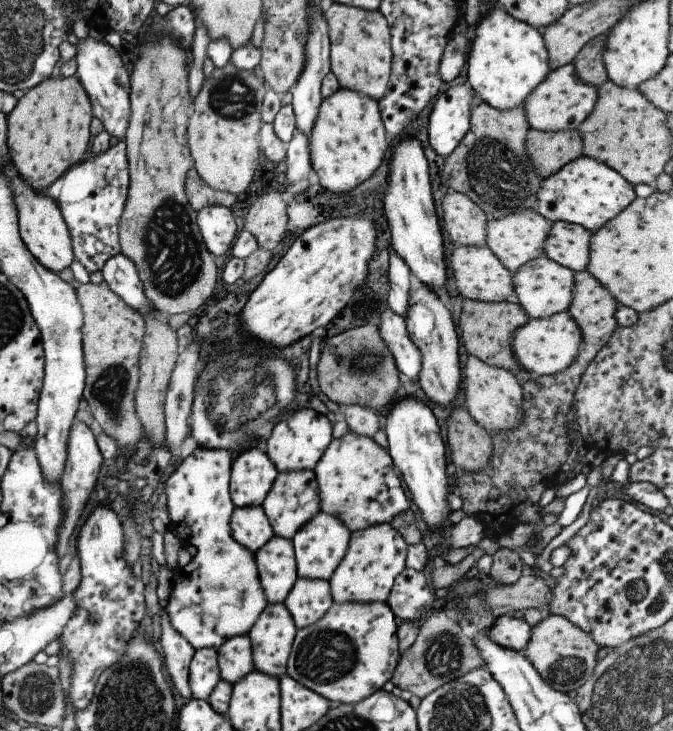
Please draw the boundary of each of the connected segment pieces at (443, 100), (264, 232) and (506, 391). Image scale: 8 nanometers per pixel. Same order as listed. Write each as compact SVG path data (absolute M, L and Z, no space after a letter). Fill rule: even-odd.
M466 84L451 86L433 101L427 121L429 146L439 156L449 156L469 128L469 99L473 95Z
M267 193L250 204L242 228L253 236L259 249L270 251L281 242L286 222L286 199L279 193Z
M467 355L467 362L461 367L460 388L463 388L462 406L469 416L480 424L489 434L497 431L514 429L522 417L522 388L515 381L511 371L501 367L494 367Z

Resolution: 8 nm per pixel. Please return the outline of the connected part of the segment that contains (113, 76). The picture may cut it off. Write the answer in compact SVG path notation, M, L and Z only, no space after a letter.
M91 33L85 39L79 40L74 56L76 62L74 75L90 100L92 116L101 121L102 127L109 136L123 141L130 115L129 74L121 63L119 53L116 53L105 41L101 40L99 34Z

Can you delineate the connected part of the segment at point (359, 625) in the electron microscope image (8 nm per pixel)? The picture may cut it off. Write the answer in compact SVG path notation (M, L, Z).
M332 601L325 614L317 622L296 629L286 662L286 674L301 686L307 687L328 701L355 704L381 689L383 684L392 677L392 672L400 657L396 635L398 625L397 618L386 602L339 604Z

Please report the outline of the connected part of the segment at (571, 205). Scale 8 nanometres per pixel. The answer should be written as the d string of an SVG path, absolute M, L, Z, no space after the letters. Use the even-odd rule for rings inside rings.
M582 154L541 179L534 211L551 223L561 221L578 224L592 233L621 212L635 197L634 186L628 180L604 162Z

